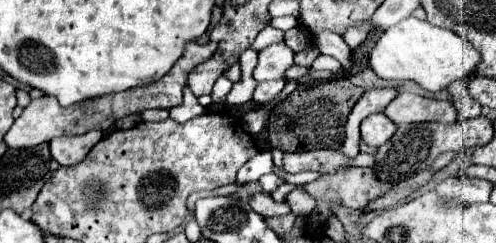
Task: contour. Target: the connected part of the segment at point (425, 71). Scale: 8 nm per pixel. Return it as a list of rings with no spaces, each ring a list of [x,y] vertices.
[[[413,16],[387,28],[369,54],[369,66],[377,76],[385,80],[413,80],[431,92],[447,88],[459,78],[471,76],[475,64],[479,64],[479,52],[471,42],[449,28],[433,26]]]

